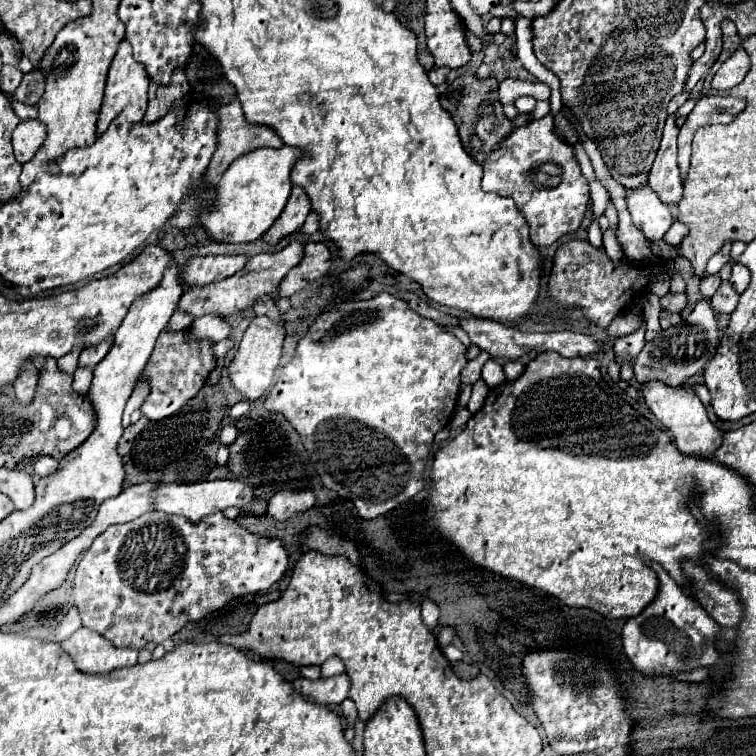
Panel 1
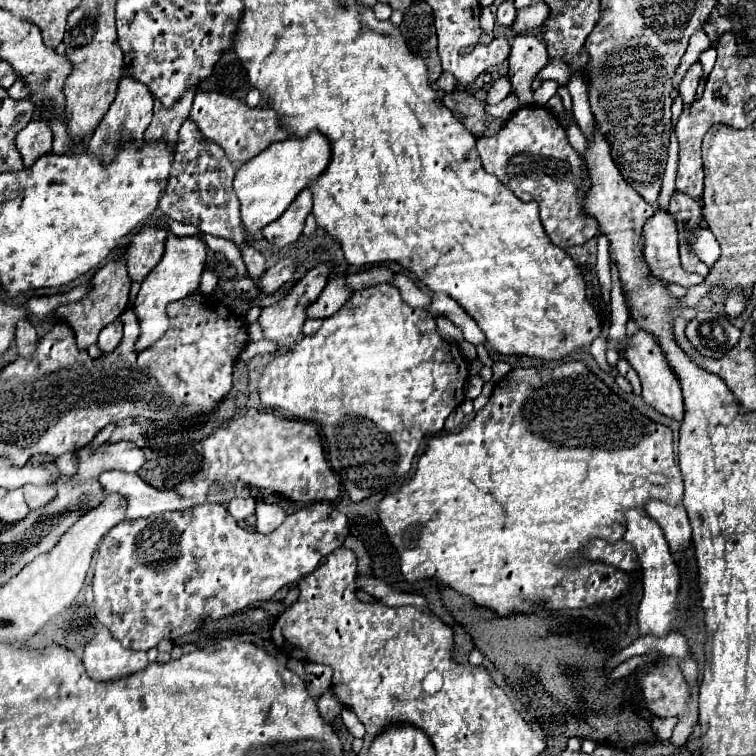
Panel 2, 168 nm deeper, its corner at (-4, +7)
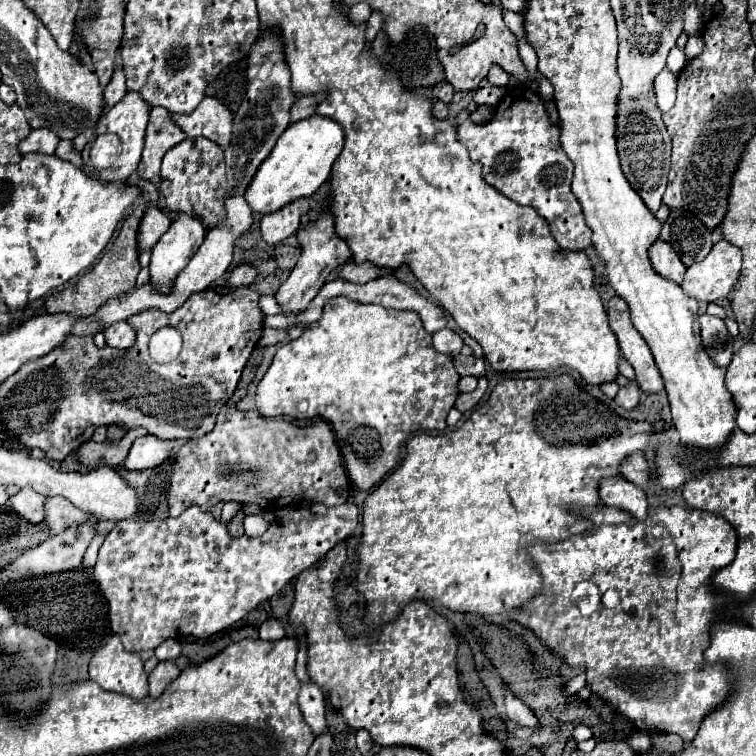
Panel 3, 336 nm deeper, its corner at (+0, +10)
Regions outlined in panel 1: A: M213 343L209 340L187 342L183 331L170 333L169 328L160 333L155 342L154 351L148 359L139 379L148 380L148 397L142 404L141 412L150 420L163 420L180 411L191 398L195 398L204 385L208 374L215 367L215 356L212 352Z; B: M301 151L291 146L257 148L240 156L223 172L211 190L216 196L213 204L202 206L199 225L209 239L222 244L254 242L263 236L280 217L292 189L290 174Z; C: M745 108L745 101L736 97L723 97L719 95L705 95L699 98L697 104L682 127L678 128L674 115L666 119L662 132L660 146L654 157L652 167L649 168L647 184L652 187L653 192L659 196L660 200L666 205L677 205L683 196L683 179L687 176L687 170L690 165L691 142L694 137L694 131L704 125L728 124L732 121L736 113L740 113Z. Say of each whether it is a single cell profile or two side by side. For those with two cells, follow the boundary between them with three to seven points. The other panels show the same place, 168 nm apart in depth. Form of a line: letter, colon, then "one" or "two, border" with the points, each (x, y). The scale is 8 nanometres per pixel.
A: one
B: one
C: two, border (679, 128), (676, 137), (677, 166), (679, 174), (683, 178)

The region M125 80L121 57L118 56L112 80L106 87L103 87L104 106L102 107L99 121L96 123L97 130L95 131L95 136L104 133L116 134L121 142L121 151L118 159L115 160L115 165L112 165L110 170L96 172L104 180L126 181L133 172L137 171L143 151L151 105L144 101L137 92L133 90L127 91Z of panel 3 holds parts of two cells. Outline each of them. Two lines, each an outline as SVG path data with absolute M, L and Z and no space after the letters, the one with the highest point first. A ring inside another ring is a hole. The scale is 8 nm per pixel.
M118 56L112 80L110 80L106 87L103 87L104 106L102 107L99 119L102 119L126 95L127 87L125 80L126 77L122 67L121 57Z
M130 90L126 92L126 95L123 96L102 119L99 119L98 123L96 123L97 130L95 131L95 136L104 133L116 134L118 138L120 138L121 151L118 159L115 160L115 165L112 165L110 170L96 172L97 175L100 174L104 180L126 181L133 172L137 171L143 151L150 111L151 105L144 101L137 92Z

